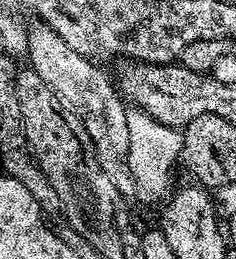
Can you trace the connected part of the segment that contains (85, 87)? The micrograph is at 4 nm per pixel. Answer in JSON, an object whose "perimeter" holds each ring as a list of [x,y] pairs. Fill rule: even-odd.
{"perimeter":[[[42,22],[32,23],[27,31],[27,51],[30,69],[46,85],[62,98],[64,104],[72,111],[79,113],[80,120],[94,144],[95,155],[99,164],[118,192],[125,197],[135,193],[135,183],[129,170],[127,158],[129,152],[129,122],[126,101],[120,96],[114,81],[87,56],[77,53],[68,46],[59,34]]]}

